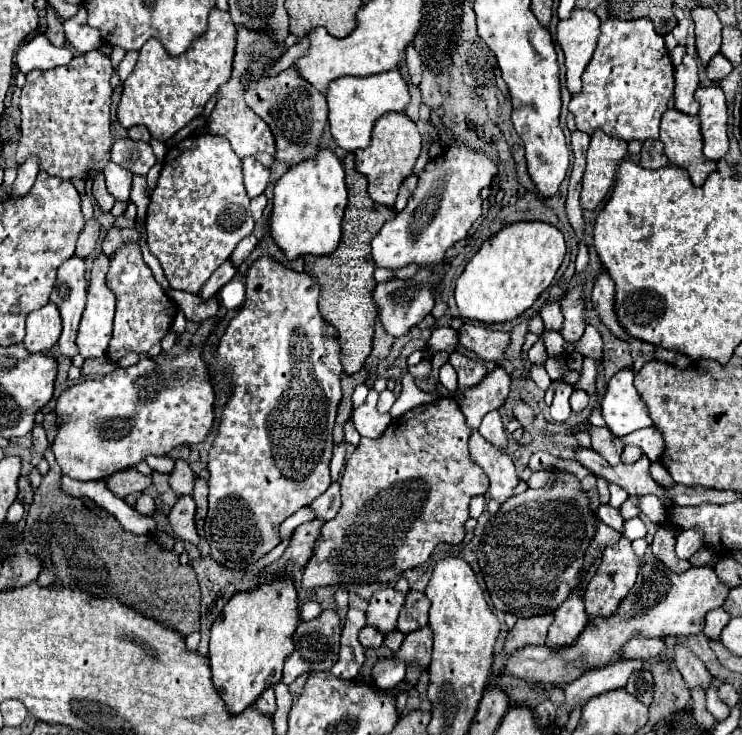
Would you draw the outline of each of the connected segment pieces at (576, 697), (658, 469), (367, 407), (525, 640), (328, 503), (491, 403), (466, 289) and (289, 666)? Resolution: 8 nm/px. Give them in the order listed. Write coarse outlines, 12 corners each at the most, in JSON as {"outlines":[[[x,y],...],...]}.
{"outlines":[[[620,660],[566,684],[560,708],[572,714],[590,698],[624,688],[640,660]],[[660,462],[650,466],[650,474],[658,484],[672,486],[672,476]],[[378,392],[352,410],[360,436],[379,438],[388,415],[378,414]],[[552,614],[520,618],[496,656],[498,678],[508,652],[528,644],[544,644]],[[340,484],[310,504],[318,520],[332,520],[340,510]],[[496,368],[466,390],[460,408],[472,430],[506,402],[512,380]],[[518,222],[456,282],[460,316],[518,318],[552,284],[564,236]],[[336,610],[300,622],[282,682],[328,672],[338,660]]]}

